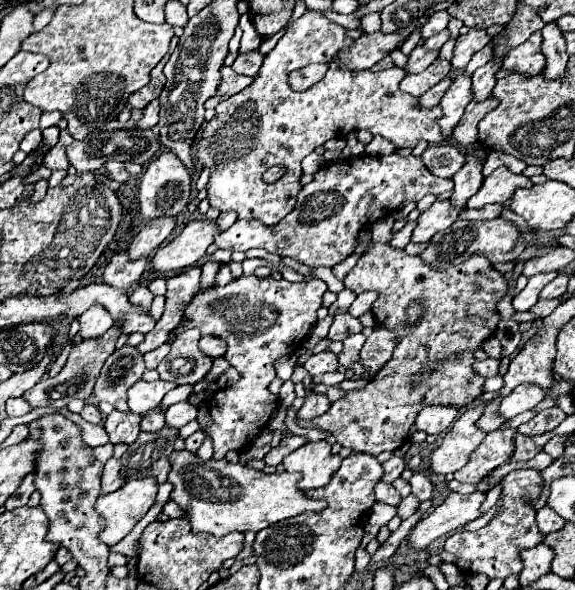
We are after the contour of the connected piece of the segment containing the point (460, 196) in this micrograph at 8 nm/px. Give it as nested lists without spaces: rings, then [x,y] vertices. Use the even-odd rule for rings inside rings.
[[[474,143],[474,145],[468,145],[464,149],[464,157],[466,157],[466,163],[462,165],[462,169],[452,177],[454,181],[454,193],[452,193],[452,203],[454,205],[466,205],[466,201],[482,187],[482,165],[484,161],[480,157],[476,157],[476,149],[480,145]]]

